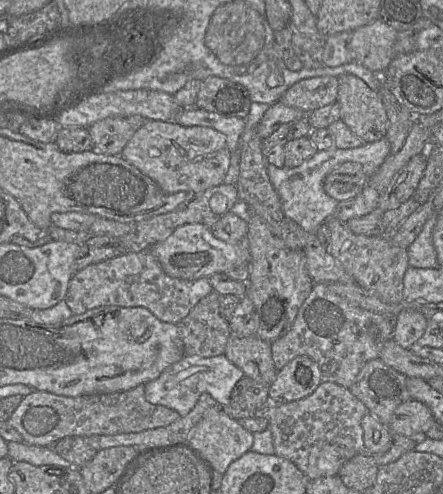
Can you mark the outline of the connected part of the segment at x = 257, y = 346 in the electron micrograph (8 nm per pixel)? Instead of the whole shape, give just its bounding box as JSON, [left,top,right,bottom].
[224,333,278,386]

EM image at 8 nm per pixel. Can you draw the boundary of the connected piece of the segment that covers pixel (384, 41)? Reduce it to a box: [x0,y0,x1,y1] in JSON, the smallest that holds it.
[351,19,397,73]

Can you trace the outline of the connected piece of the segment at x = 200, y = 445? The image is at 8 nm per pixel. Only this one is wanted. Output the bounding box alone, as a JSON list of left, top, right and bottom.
[186,407,253,475]

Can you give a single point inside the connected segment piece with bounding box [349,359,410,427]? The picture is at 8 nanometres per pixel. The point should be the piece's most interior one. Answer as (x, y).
(380, 388)

